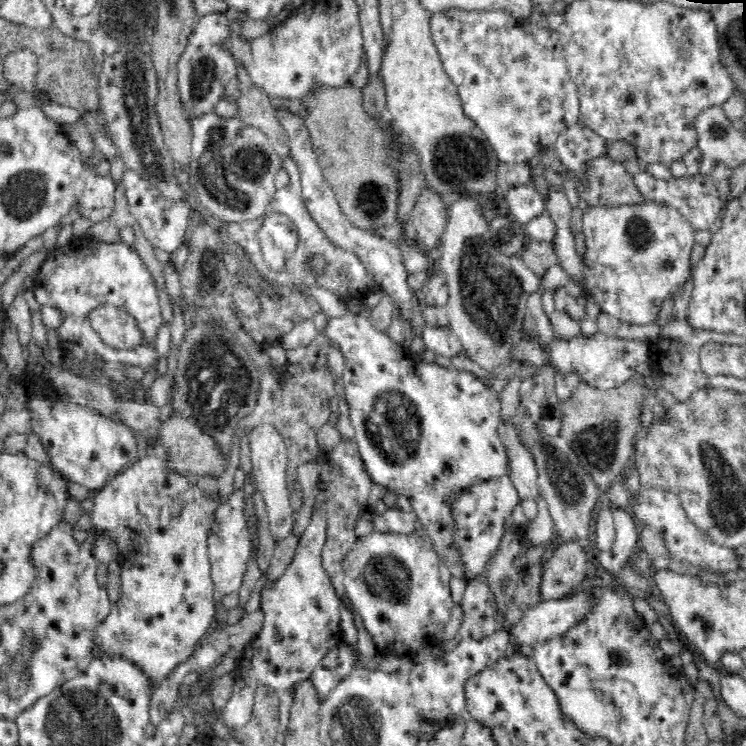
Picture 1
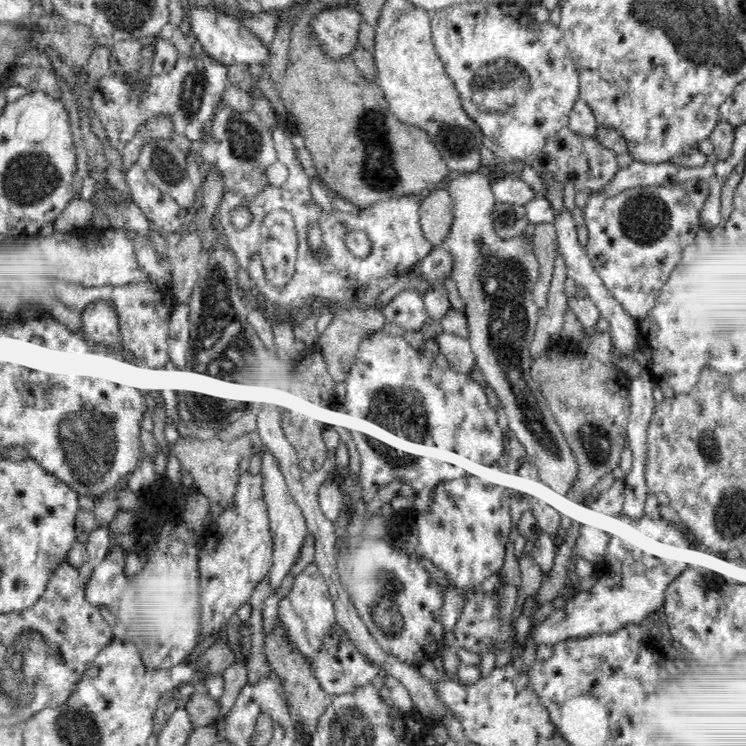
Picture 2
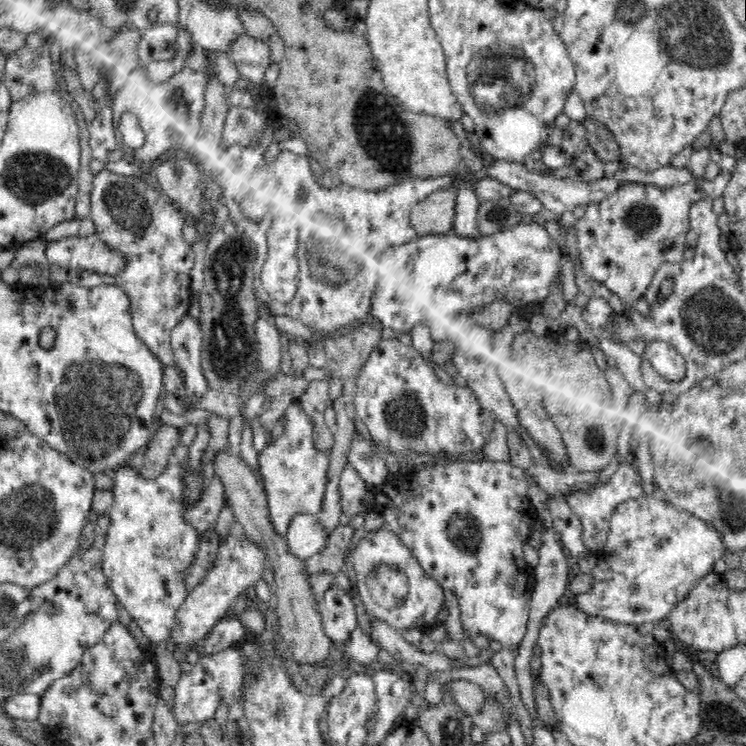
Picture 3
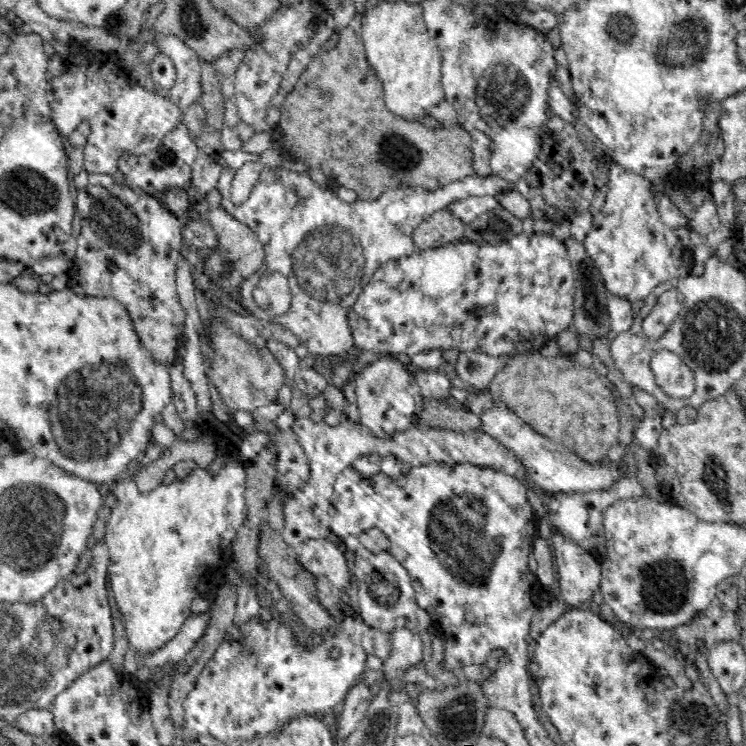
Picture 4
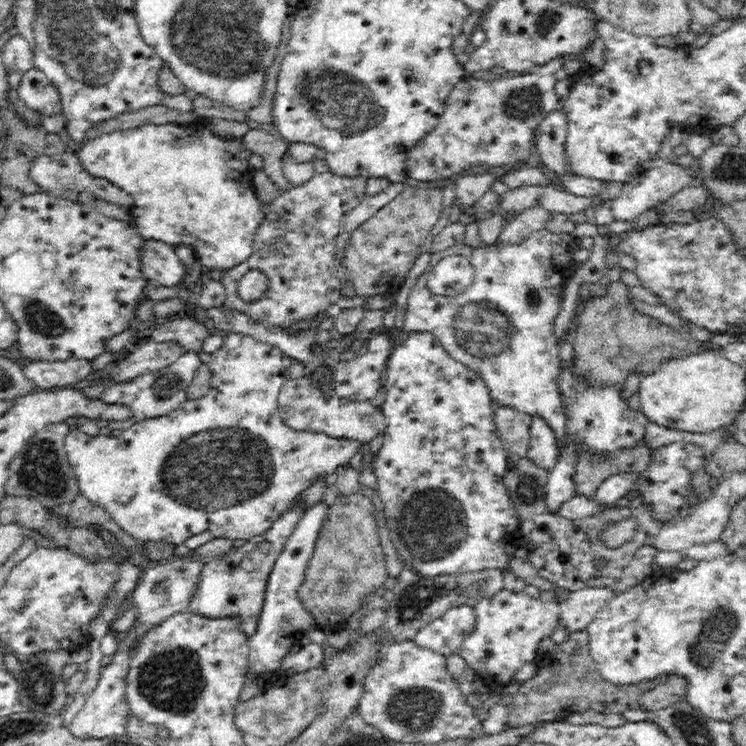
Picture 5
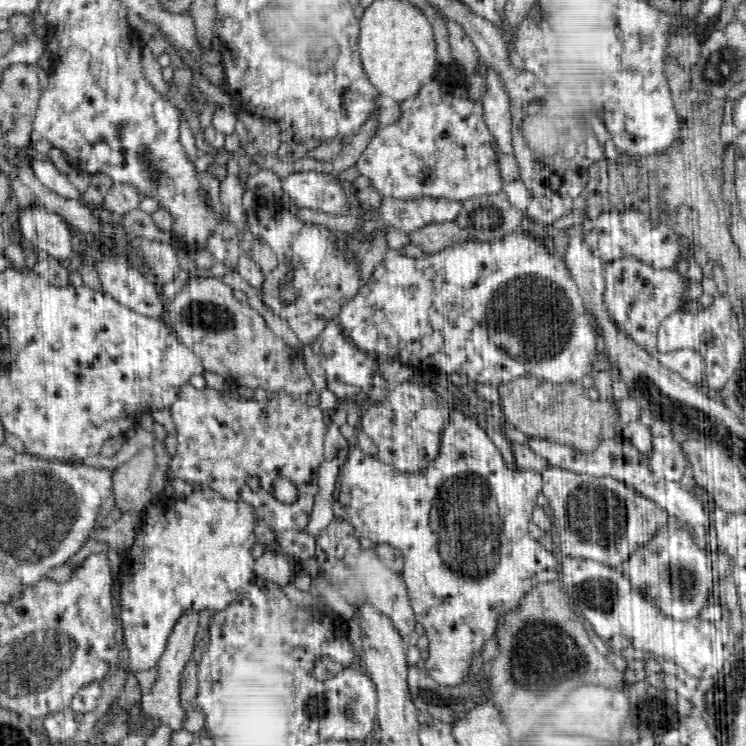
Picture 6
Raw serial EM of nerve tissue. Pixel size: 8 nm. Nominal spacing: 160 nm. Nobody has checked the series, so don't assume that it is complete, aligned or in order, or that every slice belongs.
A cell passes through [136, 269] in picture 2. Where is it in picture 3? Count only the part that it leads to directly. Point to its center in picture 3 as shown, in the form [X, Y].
[90, 252]

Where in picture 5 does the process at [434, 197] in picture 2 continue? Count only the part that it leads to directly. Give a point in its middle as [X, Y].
[514, 428]

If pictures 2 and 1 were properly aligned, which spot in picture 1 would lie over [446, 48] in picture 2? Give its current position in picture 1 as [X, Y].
[445, 51]

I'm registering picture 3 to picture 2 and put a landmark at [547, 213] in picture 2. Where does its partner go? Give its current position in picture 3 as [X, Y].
[541, 211]

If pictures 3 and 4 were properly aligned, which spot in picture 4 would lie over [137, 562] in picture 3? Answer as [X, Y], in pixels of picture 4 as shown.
[134, 577]

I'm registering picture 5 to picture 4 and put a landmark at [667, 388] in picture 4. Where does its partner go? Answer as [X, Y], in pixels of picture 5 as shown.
[364, 667]

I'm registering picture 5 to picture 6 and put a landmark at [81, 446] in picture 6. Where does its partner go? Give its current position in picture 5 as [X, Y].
[294, 83]

